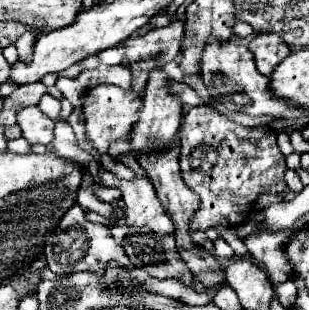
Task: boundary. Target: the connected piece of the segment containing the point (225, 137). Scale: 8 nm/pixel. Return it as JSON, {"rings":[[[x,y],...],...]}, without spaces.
{"rings":[[[191,107],[183,117],[183,123],[179,129],[179,141],[181,141],[179,161],[181,161],[183,181],[201,197],[201,207],[193,217],[191,231],[207,231],[217,225],[237,227],[237,223],[245,223],[259,195],[263,195],[269,189],[273,195],[281,195],[287,189],[287,183],[283,179],[287,171],[285,155],[279,151],[277,133],[271,127],[247,129],[227,119],[213,107]]]}

